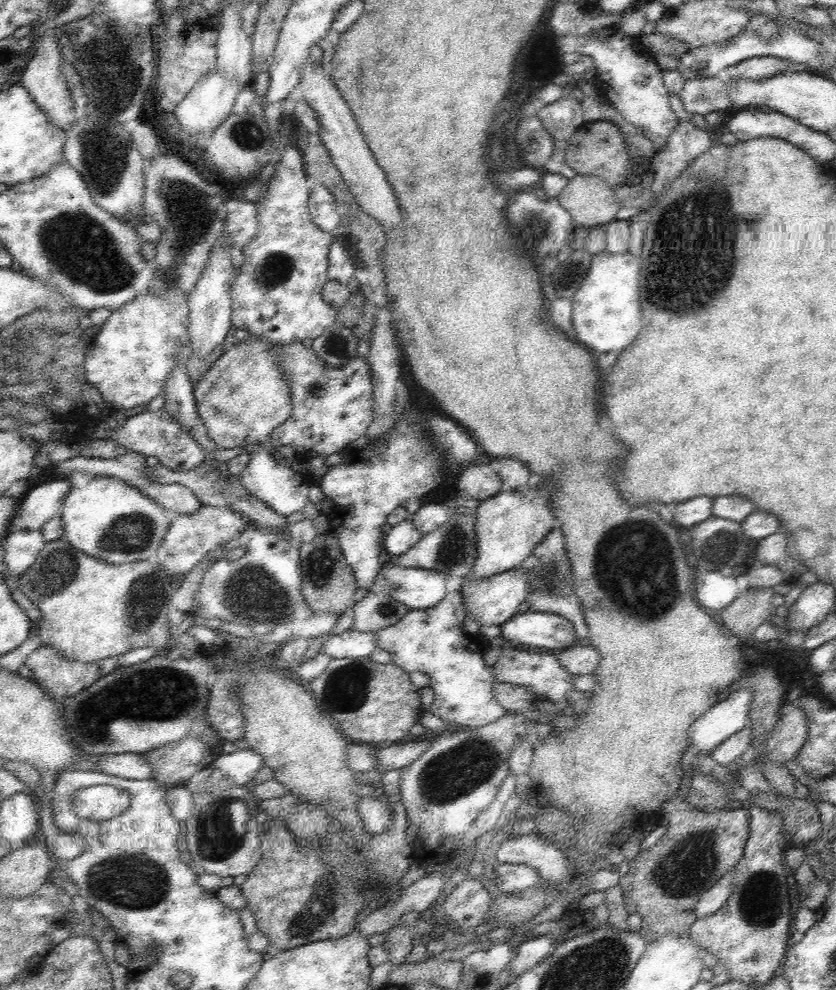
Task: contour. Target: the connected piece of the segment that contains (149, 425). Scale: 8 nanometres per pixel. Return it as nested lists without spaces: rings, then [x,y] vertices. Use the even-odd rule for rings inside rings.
[[[164,407],[158,410],[148,409],[142,414],[128,418],[124,428],[118,428],[112,439],[128,451],[139,452],[146,457],[155,456],[164,466],[174,470],[188,470],[200,466],[205,455],[205,450],[182,425],[182,421],[170,417]]]

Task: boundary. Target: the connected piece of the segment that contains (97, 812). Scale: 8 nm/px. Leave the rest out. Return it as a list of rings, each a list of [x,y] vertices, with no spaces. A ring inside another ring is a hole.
[[[100,784],[74,792],[70,802],[81,819],[108,820],[124,812],[131,799],[121,788]]]

